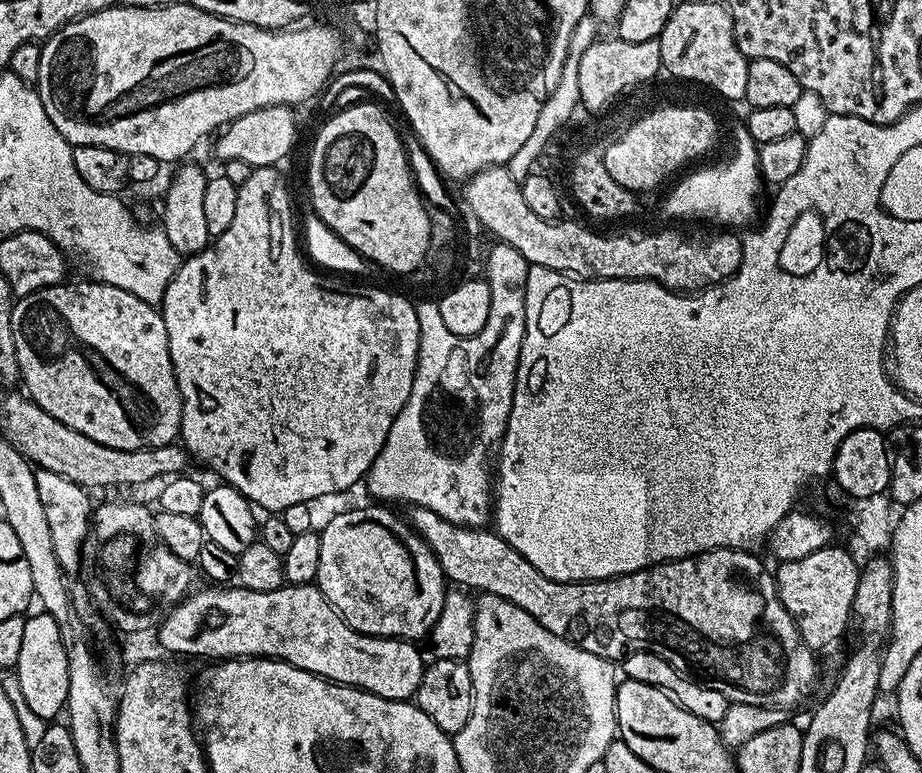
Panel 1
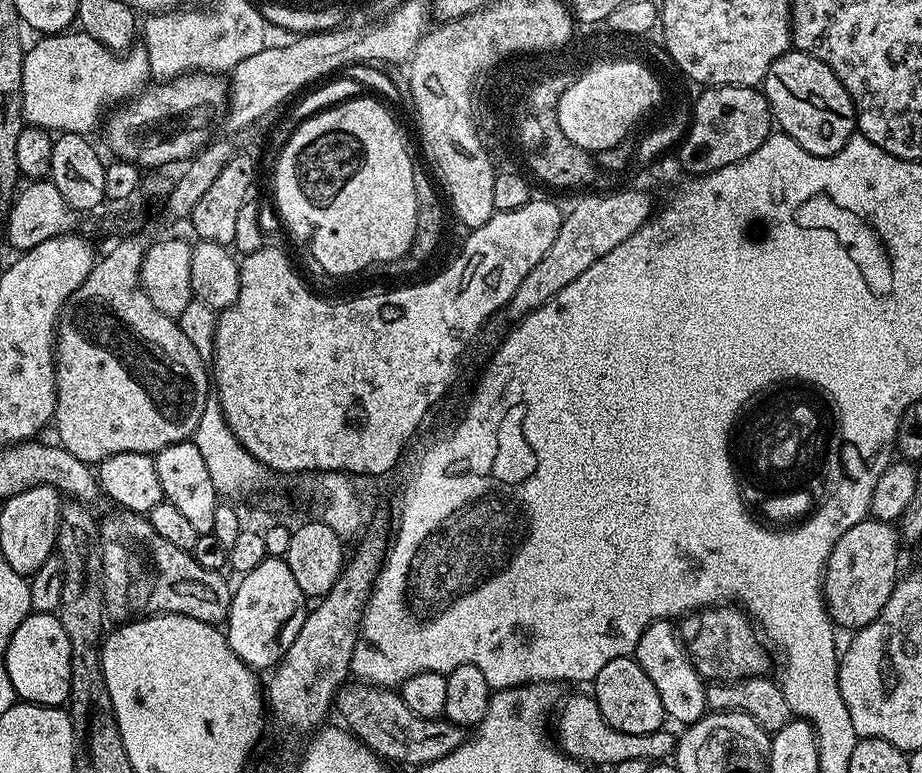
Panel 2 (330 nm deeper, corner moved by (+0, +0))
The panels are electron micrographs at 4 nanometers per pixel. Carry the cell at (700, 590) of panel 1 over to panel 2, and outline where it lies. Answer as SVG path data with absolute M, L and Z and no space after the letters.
M713 606L697 610L679 621L678 631L692 664L705 681L749 680L768 672L769 649L750 623L749 617L739 607Z

